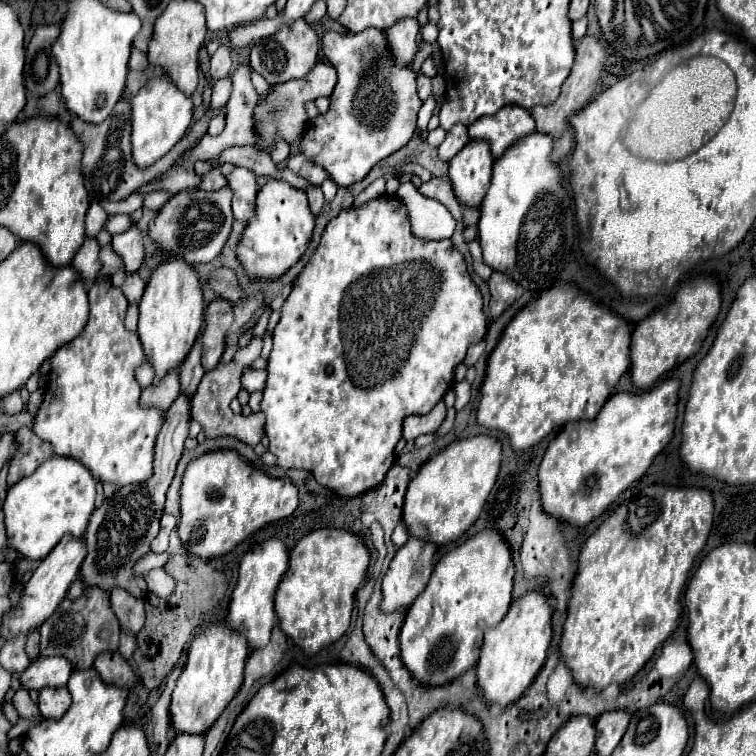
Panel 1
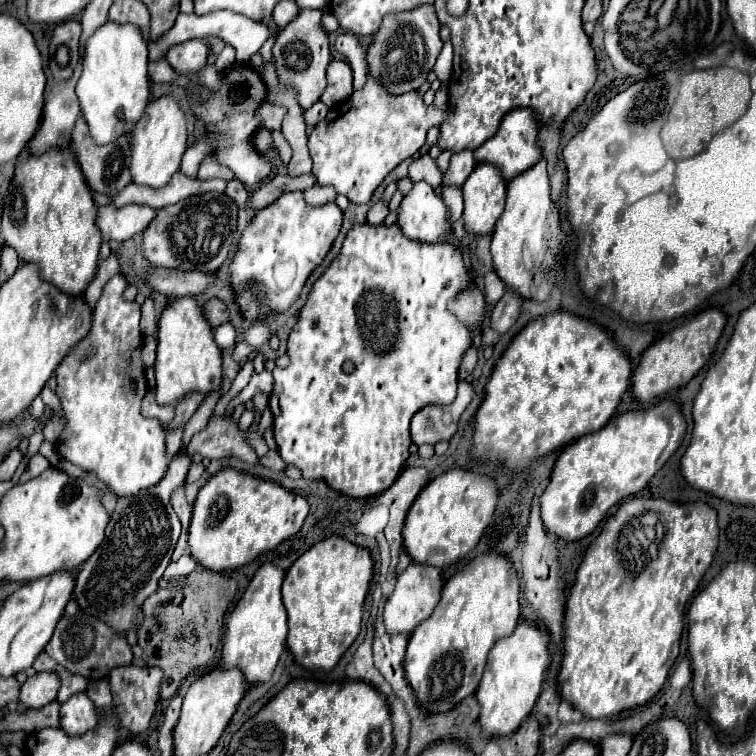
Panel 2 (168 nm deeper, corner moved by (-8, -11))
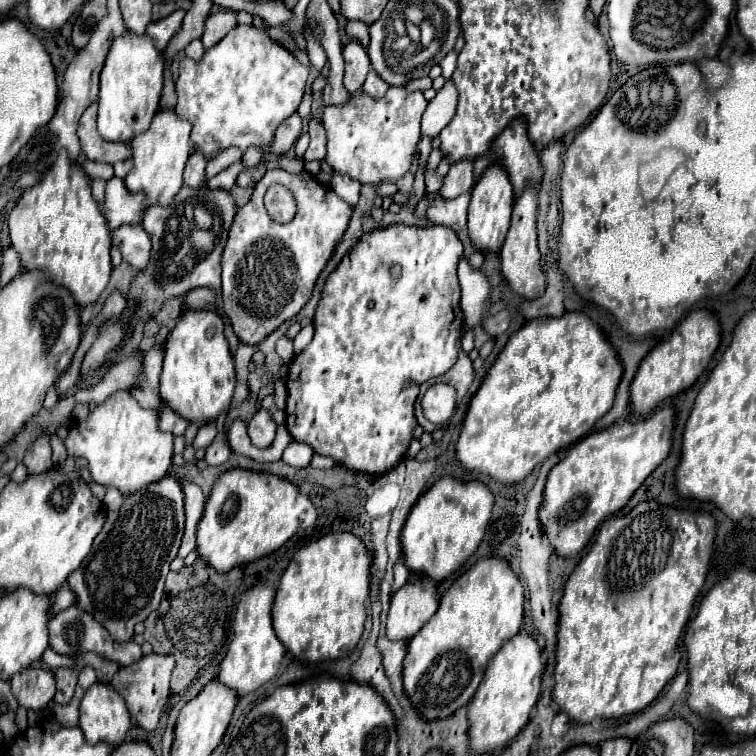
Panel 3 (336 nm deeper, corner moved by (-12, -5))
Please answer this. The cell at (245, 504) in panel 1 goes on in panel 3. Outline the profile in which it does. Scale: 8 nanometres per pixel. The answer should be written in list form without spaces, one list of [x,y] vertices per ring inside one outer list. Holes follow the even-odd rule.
[[[234,468],[224,472],[210,492],[196,532],[196,550],[204,562],[216,568],[216,572],[230,572],[234,566],[272,554],[298,530],[312,526],[316,518],[318,512],[311,499],[308,496],[304,498],[298,486],[286,478]]]

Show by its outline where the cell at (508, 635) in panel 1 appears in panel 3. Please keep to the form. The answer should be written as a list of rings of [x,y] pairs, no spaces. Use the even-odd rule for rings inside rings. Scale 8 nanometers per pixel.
[[[518,632],[498,650],[498,654],[488,664],[488,670],[468,708],[468,754],[494,752],[496,748],[508,746],[520,734],[520,730],[526,726],[530,718],[530,710],[534,708],[540,696],[542,672],[542,650],[530,634]]]

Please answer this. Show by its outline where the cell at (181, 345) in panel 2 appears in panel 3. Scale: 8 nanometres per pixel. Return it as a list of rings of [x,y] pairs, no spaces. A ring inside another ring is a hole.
[[[188,310],[176,322],[176,328],[168,334],[166,350],[164,350],[164,370],[160,376],[160,396],[166,406],[176,410],[180,416],[190,420],[192,424],[210,424],[222,412],[230,410],[230,402],[234,396],[236,386],[236,372],[234,372],[234,358],[228,348],[228,340],[224,340],[224,322],[216,312],[204,310]]]

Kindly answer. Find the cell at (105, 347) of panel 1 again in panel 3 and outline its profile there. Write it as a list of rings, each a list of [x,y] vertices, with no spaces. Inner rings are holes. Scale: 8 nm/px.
[[[118,390],[108,396],[96,410],[92,410],[88,420],[76,422],[64,444],[72,458],[84,458],[88,462],[88,470],[94,482],[102,486],[114,486],[128,496],[166,476],[168,468],[172,466],[172,440],[172,434],[158,430],[158,410],[146,410],[132,398],[128,390]]]

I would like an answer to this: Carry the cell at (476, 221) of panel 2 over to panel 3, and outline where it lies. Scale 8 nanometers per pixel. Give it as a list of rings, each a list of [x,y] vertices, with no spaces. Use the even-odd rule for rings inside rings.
[[[494,164],[482,174],[482,178],[472,188],[472,202],[470,202],[470,210],[468,210],[468,234],[470,234],[472,246],[476,250],[490,252],[490,254],[500,252],[508,226],[510,226],[512,206],[514,206],[514,192],[512,192],[508,174],[502,166]]]

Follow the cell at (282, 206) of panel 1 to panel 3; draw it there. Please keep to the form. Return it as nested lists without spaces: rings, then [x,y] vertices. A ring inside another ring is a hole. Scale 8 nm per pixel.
[[[280,168],[266,172],[266,176],[254,188],[250,202],[246,202],[244,206],[240,206],[236,210],[236,216],[228,230],[228,240],[226,240],[226,246],[222,252],[222,306],[224,306],[226,316],[232,322],[236,336],[244,344],[262,342],[268,334],[278,330],[280,324],[294,318],[302,310],[302,306],[312,296],[312,290],[314,290],[314,284],[316,284],[320,272],[324,270],[326,262],[330,260],[330,256],[334,252],[336,240],[348,228],[350,216],[352,216],[352,206],[348,202],[340,200],[334,194],[334,190],[330,186],[324,186],[316,176],[312,176],[308,172],[292,174],[292,172],[280,170]],[[274,182],[290,188],[298,202],[298,212],[296,212],[294,220],[290,220],[286,224],[272,222],[272,218],[264,206],[264,194],[266,194],[268,186]]]

